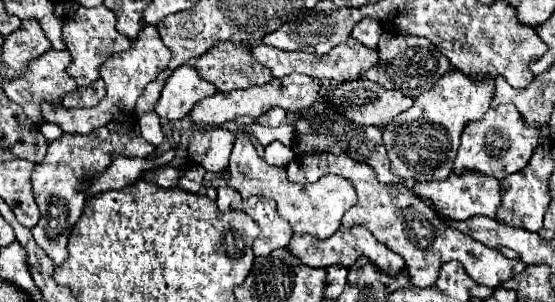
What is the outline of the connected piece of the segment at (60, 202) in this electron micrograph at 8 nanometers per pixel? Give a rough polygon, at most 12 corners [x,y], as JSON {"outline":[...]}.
{"outline":[[136,121],[62,135],[32,171],[42,215],[32,235],[56,265],[80,219],[86,183],[114,153],[156,147]]}

